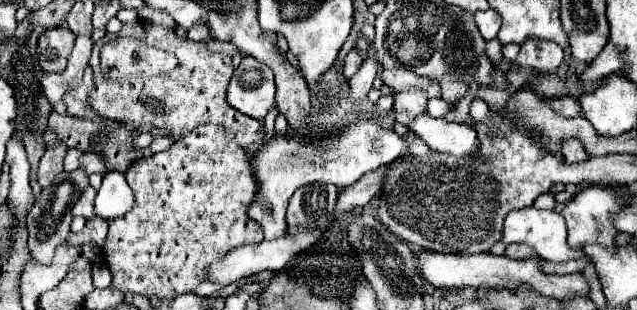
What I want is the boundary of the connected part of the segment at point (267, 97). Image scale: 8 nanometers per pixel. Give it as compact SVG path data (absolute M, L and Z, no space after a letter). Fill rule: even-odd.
M243 57L231 77L227 101L237 111L263 121L275 105L273 71L255 57Z

